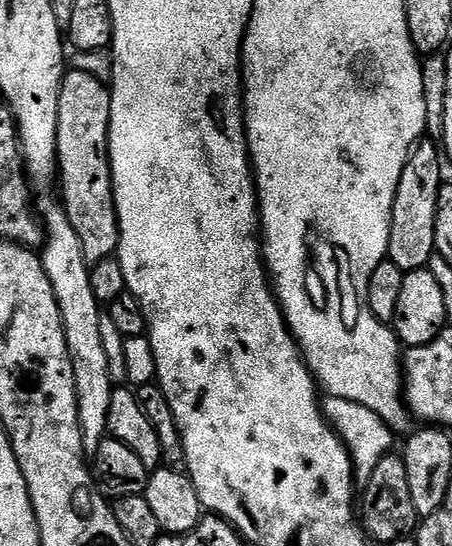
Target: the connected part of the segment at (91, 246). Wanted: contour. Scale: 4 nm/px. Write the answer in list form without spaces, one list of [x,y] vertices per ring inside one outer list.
[[[75,70],[65,71],[58,98],[58,138],[56,139],[58,184],[61,184],[60,192],[64,195],[62,197],[64,212],[70,218],[70,226],[74,226],[74,234],[78,234],[78,242],[82,242],[82,250],[89,265],[113,259],[120,246],[120,223],[116,213],[116,199],[112,189],[112,163],[108,153],[111,101],[112,93],[105,81],[94,78],[94,74]]]

